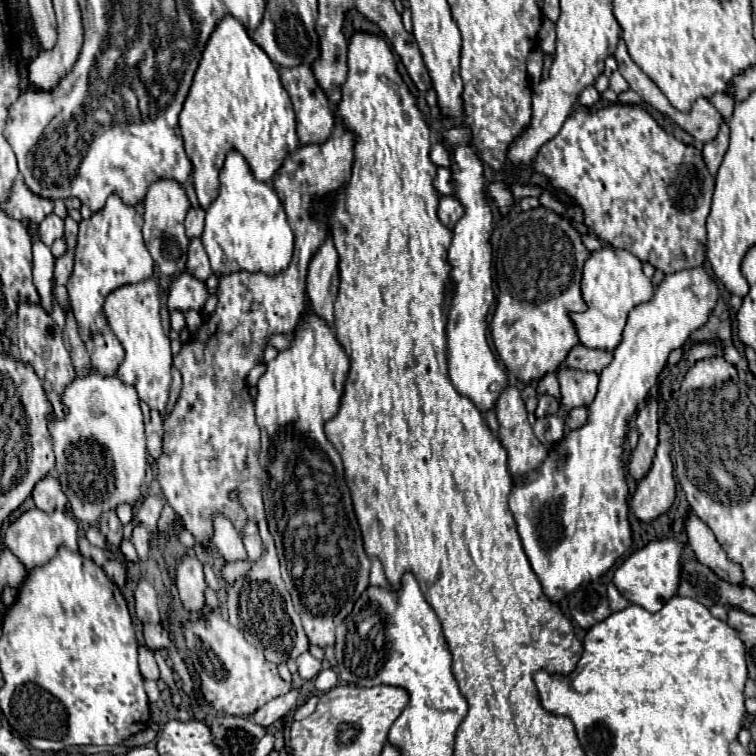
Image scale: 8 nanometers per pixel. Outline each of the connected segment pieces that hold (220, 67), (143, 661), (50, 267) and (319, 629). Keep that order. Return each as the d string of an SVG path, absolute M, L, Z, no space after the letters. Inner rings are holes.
M226 15L212 31L192 87L180 111L186 153L194 165L192 181L202 209L218 195L218 175L230 149L240 151L258 181L270 181L286 155L298 149L296 119L288 93L268 55L248 37L246 27Z
M140 651L140 673L144 679L160 679L158 665L150 651Z
M42 241L32 243L34 253L34 285L40 293L42 307L50 313L52 311L52 275L54 275L54 255L50 253L50 247L46 247Z
M306 309L304 321L296 327L290 347L278 351L276 359L266 363L266 371L258 381L256 397L256 423L264 439L260 465L264 467L262 493L268 527L274 535L278 557L282 561L282 577L290 589L296 611L300 611L304 631L310 643L316 643L318 647L334 645L334 629L338 627L338 623L342 623L342 619L346 619L346 615L350 615L356 599L362 595L362 591L366 591L370 573L370 559L362 547L360 529L352 511L350 491L344 481L342 459L324 435L326 421L330 421L338 413L348 365L348 357L342 351L342 345L338 343L332 327L320 315ZM278 459L282 459L280 471L268 473L268 463L278 463Z

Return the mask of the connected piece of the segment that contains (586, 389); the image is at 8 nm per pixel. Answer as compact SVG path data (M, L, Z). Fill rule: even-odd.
M560 367L556 377L560 381L564 407L574 409L580 405L590 405L594 401L594 395L598 391L598 381L600 381L596 373L584 373L578 369Z

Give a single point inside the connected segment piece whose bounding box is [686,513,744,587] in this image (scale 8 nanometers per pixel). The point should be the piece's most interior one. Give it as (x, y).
(709, 553)

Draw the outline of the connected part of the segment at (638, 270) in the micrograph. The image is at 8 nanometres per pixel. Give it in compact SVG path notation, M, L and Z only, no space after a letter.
M612 249L616 257L594 257L594 253L586 259L582 269L582 297L588 305L584 313L572 313L572 321L578 329L580 343L590 349L604 349L614 351L622 341L622 331L626 327L628 313L644 303L650 301L654 295L650 279L642 273L642 263L626 249Z

